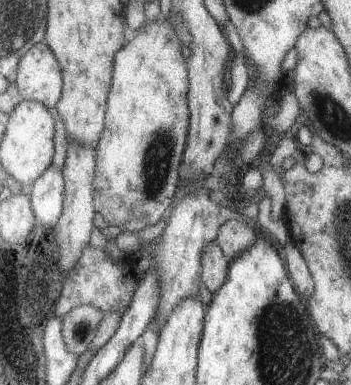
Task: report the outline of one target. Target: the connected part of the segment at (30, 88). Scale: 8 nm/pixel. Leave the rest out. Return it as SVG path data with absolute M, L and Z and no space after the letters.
M45 42L34 44L20 58L16 85L24 100L43 103L50 111L56 109L63 77L56 56Z

